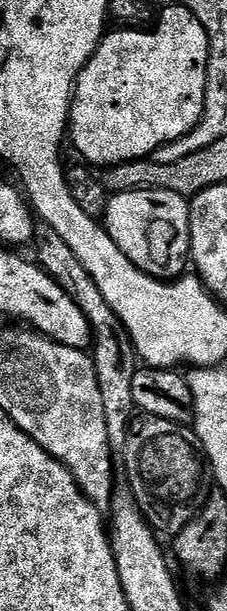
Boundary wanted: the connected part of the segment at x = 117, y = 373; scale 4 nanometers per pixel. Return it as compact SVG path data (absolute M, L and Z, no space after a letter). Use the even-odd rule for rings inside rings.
M44 223L38 224L35 229L35 246L37 245L36 264L45 270L47 276L55 279L71 299L75 299L75 307L87 315L89 326L93 329L93 344L91 356L95 375L99 379L99 391L103 394L103 419L107 419L107 435L109 446L115 455L124 454L127 443L127 430L130 421L135 417L135 406L131 395L131 379L135 379L139 368L137 348L133 346L133 340L129 332L123 327L123 323L111 311L107 299L103 299L103 291L95 287L95 279L87 275L87 267L75 259L75 251L67 247L66 241L60 235Z

